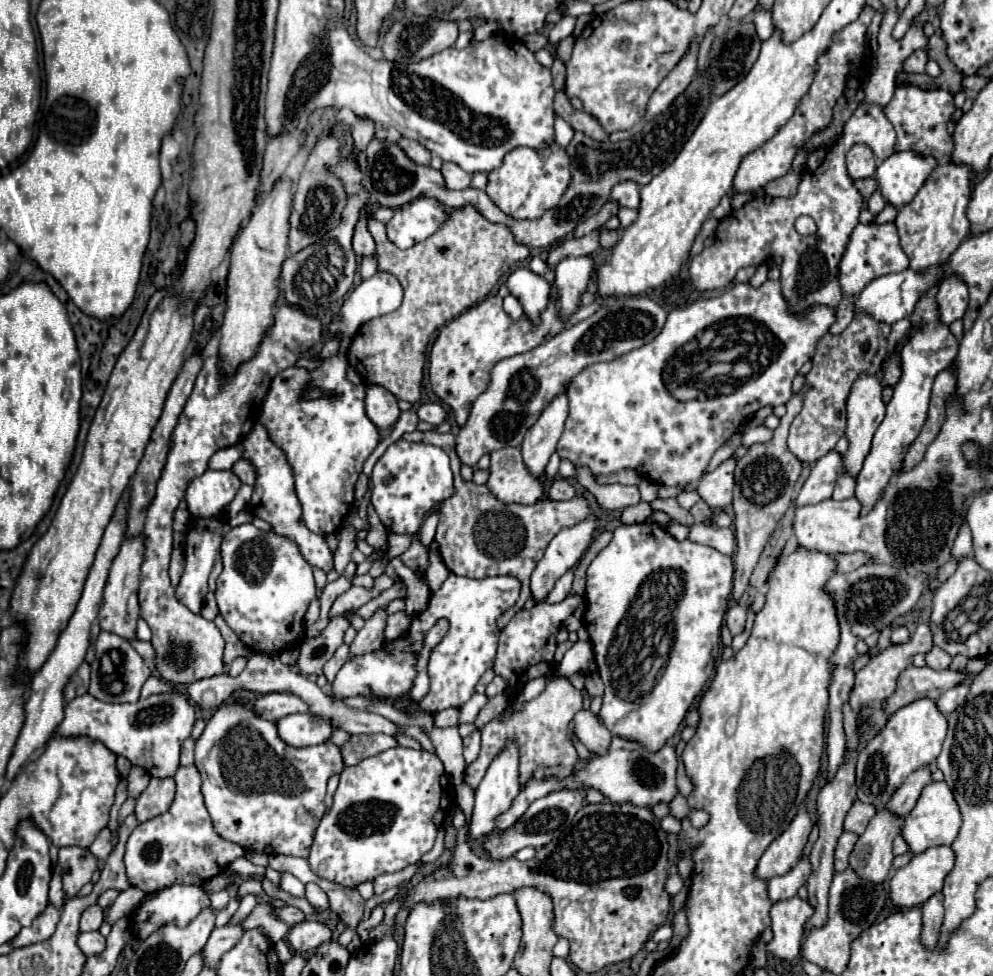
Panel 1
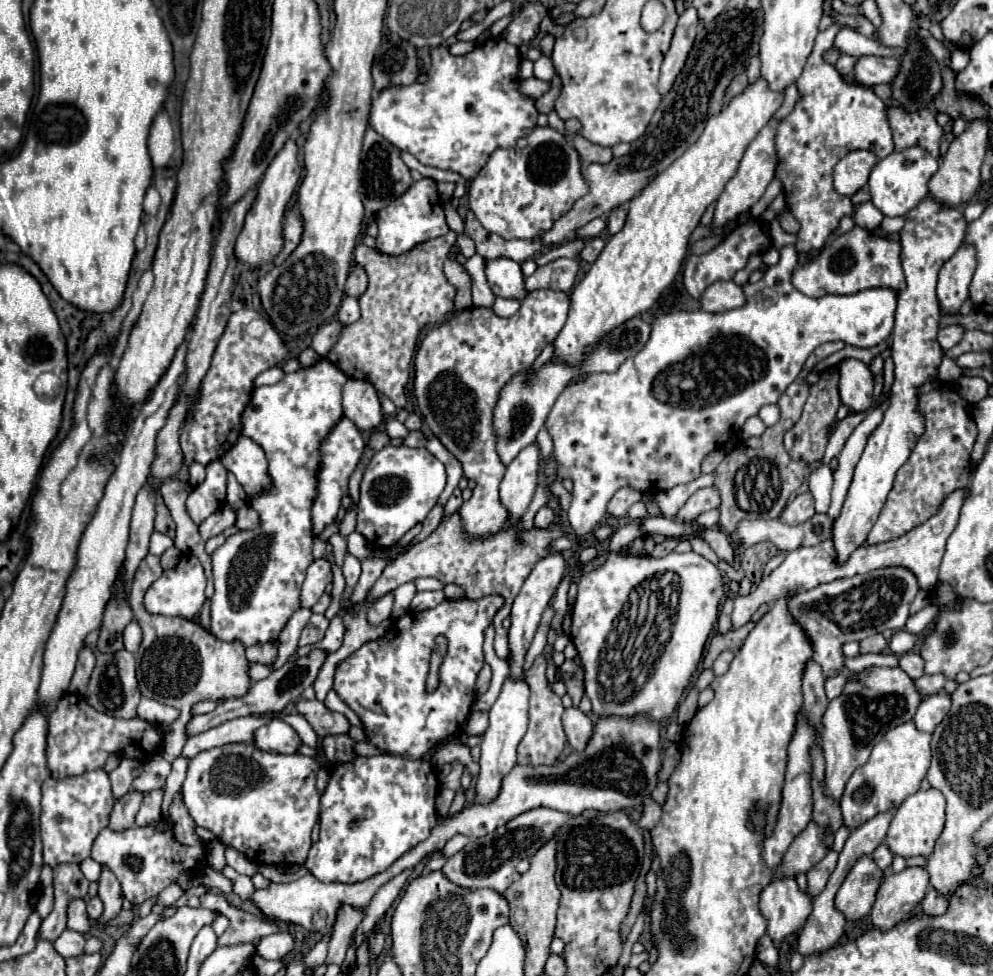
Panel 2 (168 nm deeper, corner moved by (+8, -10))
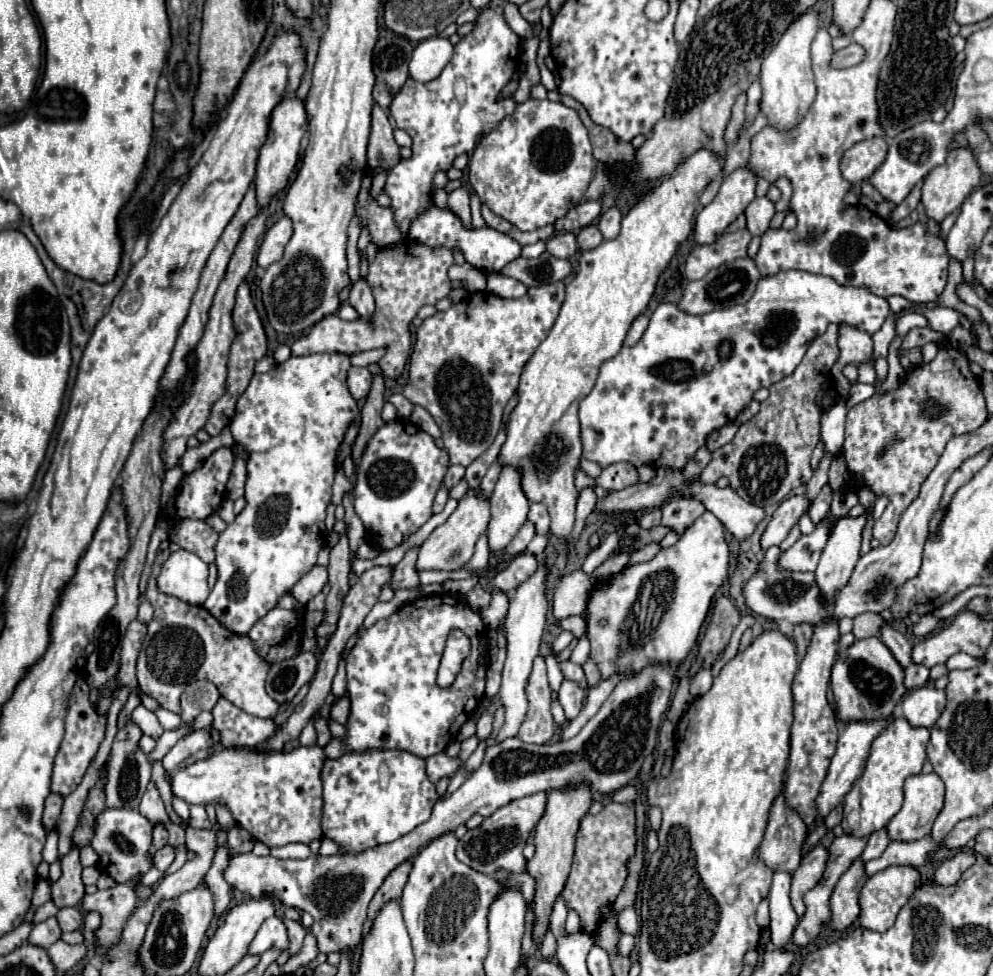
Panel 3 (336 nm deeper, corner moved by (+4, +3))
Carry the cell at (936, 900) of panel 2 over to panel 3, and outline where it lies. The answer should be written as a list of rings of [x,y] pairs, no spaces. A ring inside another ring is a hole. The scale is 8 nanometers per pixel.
[[[956,853],[954,857],[950,857],[950,859],[944,859],[942,861],[942,865],[936,869],[936,873],[934,873],[934,881],[938,883],[938,885],[944,885],[944,887],[948,887],[948,885],[954,885],[960,877],[962,877],[962,873],[972,865],[976,861],[976,857],[974,857],[974,853]]]

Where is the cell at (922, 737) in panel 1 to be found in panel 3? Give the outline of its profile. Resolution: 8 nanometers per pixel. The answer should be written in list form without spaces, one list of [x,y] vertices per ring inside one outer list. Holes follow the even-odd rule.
[[[904,717],[894,719],[882,735],[872,743],[868,763],[864,767],[862,777],[854,783],[852,791],[844,801],[844,833],[854,837],[868,837],[876,829],[886,827],[886,823],[900,811],[902,805],[902,787],[906,777],[918,775],[926,761],[926,745],[930,741],[930,731],[920,727],[912,727]]]

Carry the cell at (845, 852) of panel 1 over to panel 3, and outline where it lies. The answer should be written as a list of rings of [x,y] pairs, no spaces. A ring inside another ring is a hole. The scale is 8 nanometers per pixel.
[[[816,845],[810,849],[808,855],[802,857],[800,867],[796,869],[796,873],[792,875],[792,891],[790,891],[790,899],[792,899],[792,907],[796,911],[798,917],[804,915],[806,907],[804,907],[804,893],[810,891],[812,887],[816,887],[816,883],[820,881],[824,867],[826,867],[826,859],[828,859],[828,851],[822,845]]]

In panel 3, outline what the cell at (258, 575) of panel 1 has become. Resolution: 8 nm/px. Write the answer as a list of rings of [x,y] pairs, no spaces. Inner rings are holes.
[[[316,353],[316,355],[308,355],[308,357],[290,357],[288,361],[276,365],[272,371],[268,373],[256,373],[248,385],[248,389],[244,391],[244,395],[238,399],[236,403],[236,413],[230,421],[230,431],[236,439],[236,443],[240,447],[244,447],[244,451],[248,453],[248,459],[246,459],[246,467],[248,467],[248,481],[246,481],[246,493],[244,493],[244,499],[246,499],[246,507],[242,509],[242,513],[234,519],[234,523],[230,523],[222,533],[220,533],[220,539],[216,543],[216,567],[218,567],[218,581],[214,585],[214,589],[210,591],[210,597],[206,599],[204,607],[232,633],[236,635],[244,635],[250,631],[250,627],[262,617],[266,615],[270,609],[276,607],[278,599],[282,595],[286,595],[292,585],[304,575],[308,573],[314,565],[316,565],[316,557],[318,557],[318,551],[326,545],[326,537],[328,537],[328,531],[326,531],[326,525],[324,525],[324,519],[326,519],[326,505],[330,503],[332,499],[332,483],[334,483],[334,473],[336,473],[336,449],[340,447],[342,439],[344,439],[344,433],[348,431],[350,423],[356,419],[356,415],[360,413],[358,409],[358,401],[350,395],[348,387],[346,387],[346,373],[350,369],[350,357],[348,355],[340,355],[340,353]]]

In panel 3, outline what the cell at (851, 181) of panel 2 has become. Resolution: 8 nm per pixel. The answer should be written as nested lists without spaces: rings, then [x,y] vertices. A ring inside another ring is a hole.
[[[872,137],[860,141],[844,153],[840,171],[846,181],[858,185],[860,181],[866,181],[884,163],[886,155],[888,155],[888,143],[884,137]]]

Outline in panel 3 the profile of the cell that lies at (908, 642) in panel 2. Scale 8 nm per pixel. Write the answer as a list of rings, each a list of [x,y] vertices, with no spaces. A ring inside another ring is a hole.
[[[922,615],[922,617],[920,617],[920,623],[914,625],[914,635],[926,637],[926,635],[930,635],[932,631],[936,631],[938,625],[940,625],[940,621],[938,621],[934,615]]]

